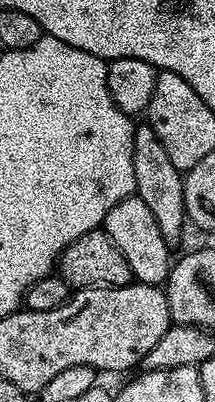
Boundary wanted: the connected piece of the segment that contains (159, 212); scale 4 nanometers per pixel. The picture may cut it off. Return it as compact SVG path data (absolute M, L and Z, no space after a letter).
M147 125L137 126L134 130L134 185L135 195L149 207L154 221L158 221L162 237L166 237L170 245L176 245L188 223L184 177L181 171L174 169L162 141L158 141L158 133L154 133L154 129Z

